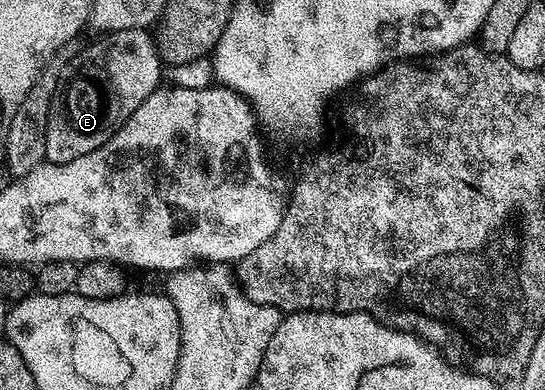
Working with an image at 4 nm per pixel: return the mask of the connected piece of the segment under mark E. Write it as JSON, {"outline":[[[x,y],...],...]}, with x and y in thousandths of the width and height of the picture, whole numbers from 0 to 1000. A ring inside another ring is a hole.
{"outline":[[[264,72],[202,82],[160,115],[103,197],[105,226],[86,303],[84,413],[121,421],[182,385],[266,254],[297,223],[295,174],[288,105]]]}

